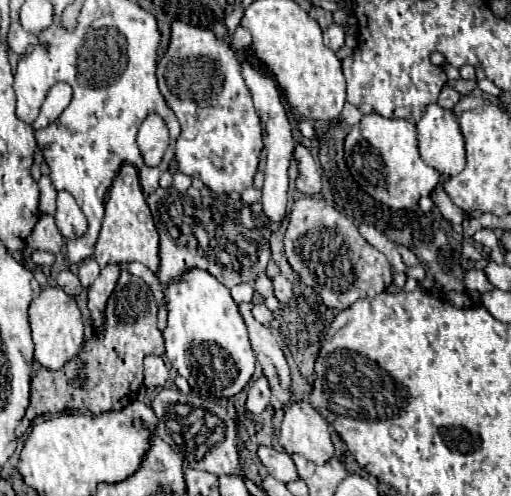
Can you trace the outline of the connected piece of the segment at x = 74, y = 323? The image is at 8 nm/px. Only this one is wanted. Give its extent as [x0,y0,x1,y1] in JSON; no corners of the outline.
[29,286,83,370]

